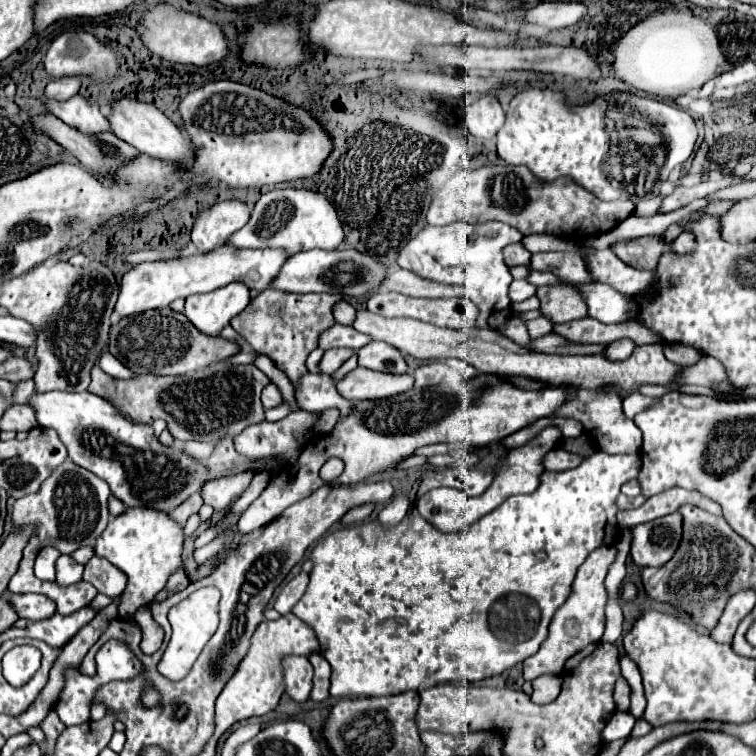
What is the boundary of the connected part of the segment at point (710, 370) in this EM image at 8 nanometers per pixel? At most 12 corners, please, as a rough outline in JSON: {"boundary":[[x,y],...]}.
{"boundary":[[701,357],[693,367],[683,367],[675,383],[687,391],[719,393],[735,389],[723,365]]}

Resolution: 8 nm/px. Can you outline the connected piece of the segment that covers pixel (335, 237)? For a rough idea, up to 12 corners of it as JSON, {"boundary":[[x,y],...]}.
{"boundary":[[273,189],[227,245],[337,249],[325,195]]}

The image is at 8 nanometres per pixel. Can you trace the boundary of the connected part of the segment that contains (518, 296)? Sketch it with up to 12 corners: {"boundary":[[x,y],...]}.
{"boundary":[[513,281],[509,297],[513,303],[533,297],[537,287],[529,281]]}

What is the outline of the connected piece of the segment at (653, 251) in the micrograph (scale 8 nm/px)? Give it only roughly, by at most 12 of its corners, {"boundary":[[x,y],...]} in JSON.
{"boundary":[[633,237],[609,247],[623,263],[653,271],[661,237]]}

